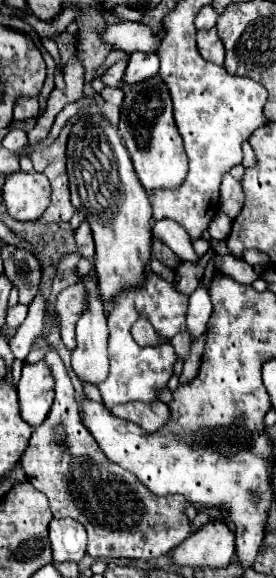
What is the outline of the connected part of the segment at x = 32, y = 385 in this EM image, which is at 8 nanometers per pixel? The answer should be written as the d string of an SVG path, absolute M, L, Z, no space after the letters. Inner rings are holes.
M44 362L24 364L22 378L18 382L18 398L20 398L20 416L30 426L40 426L54 400L52 378L48 366Z

